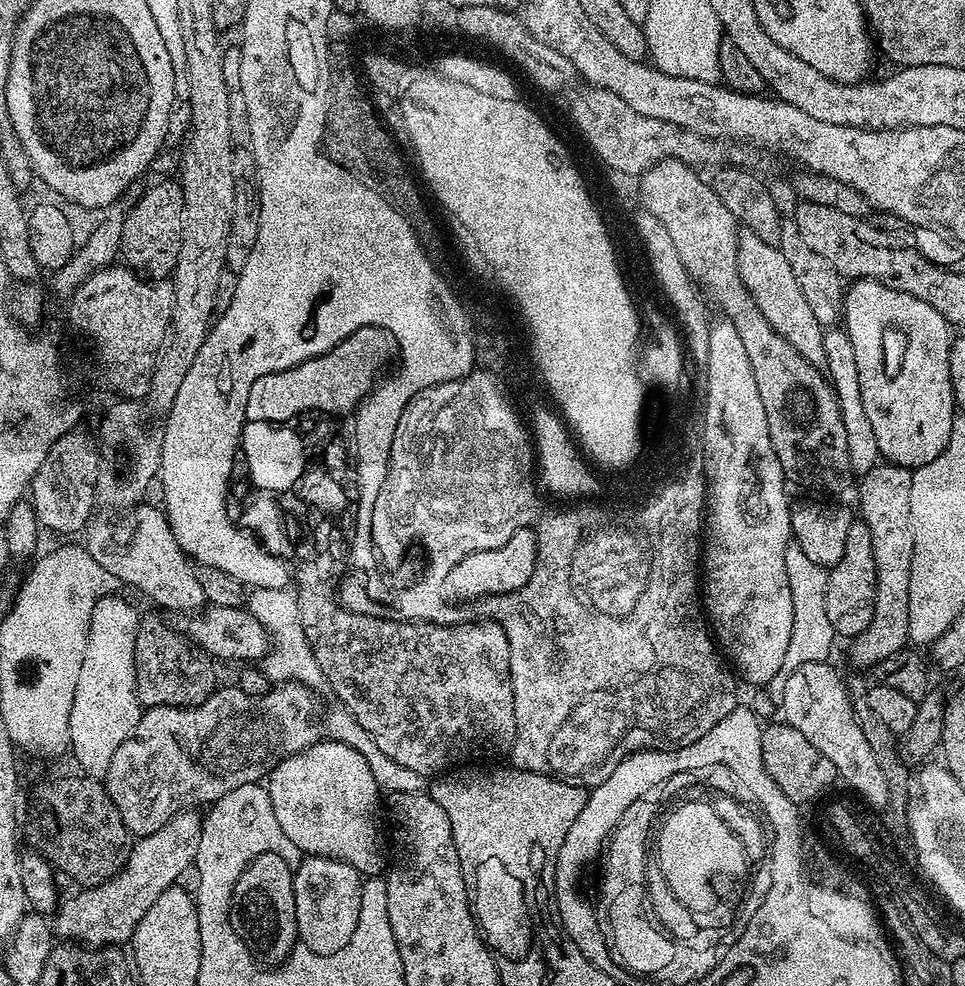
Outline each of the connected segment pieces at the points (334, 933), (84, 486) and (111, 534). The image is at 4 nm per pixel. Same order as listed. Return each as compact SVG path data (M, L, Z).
M308 856L295 865L294 906L296 907L296 934L314 954L335 954L350 942L354 926L358 926L362 877L346 862L331 860L329 856Z
M69 430L62 438L58 438L58 442L54 442L54 446L50 446L50 454L46 454L42 466L36 468L30 485L30 503L41 529L48 531L49 528L50 531L64 536L60 538L75 537L72 536L75 532L83 533L93 519L92 503L98 500L98 444L80 431Z
M144 502L125 511L121 520L108 520L105 524L93 523L87 529L86 547L90 558L110 570L121 585L137 588L148 600L171 614L195 614L205 607L202 586L196 577L193 561L178 546L168 525L168 517L159 507Z

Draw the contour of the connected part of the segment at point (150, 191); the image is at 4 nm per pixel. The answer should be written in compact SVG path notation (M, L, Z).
M175 179L152 184L123 217L120 250L127 267L148 278L168 278L175 273L184 233L184 190Z

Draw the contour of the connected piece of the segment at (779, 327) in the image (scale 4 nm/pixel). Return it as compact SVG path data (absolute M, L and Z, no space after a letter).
M744 230L741 233L736 240L734 271L744 289L750 294L753 309L759 316L766 318L768 325L779 336L786 338L786 342L790 342L790 346L798 350L798 354L806 358L806 362L810 362L810 366L827 369L825 325L820 324L818 318L814 318L806 302L806 294L802 294L802 289L790 271L790 264L786 262L777 245L762 242L762 238L758 238L758 234L753 232Z

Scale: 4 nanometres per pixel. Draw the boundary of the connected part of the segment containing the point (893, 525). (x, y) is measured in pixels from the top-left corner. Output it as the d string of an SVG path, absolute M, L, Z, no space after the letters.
M881 462L874 466L874 470L859 477L858 516L866 522L866 526L870 526L876 571L876 601L870 626L851 637L849 643L852 645L848 648L848 660L856 670L870 670L878 662L882 662L882 658L890 658L890 654L905 651L909 643L910 570L914 562L914 530L910 518L912 473L913 469Z

